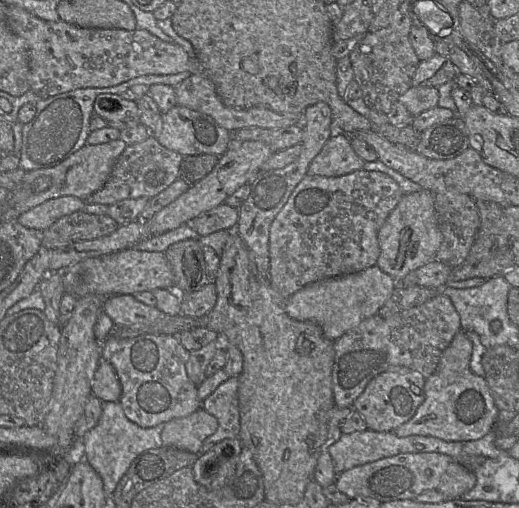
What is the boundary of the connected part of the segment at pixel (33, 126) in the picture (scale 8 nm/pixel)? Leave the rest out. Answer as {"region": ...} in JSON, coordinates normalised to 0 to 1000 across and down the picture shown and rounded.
{"region":[[[239,161],[225,169],[198,173],[154,173],[71,199],[66,205],[69,213],[66,232],[58,240],[42,246],[42,285],[37,297],[37,333],[48,339],[58,339],[102,331],[116,325],[139,303],[166,285],[166,274],[173,262],[171,238],[179,226],[179,205],[183,193],[193,185],[229,187],[250,171],[254,169],[247,169],[247,163]]]}

